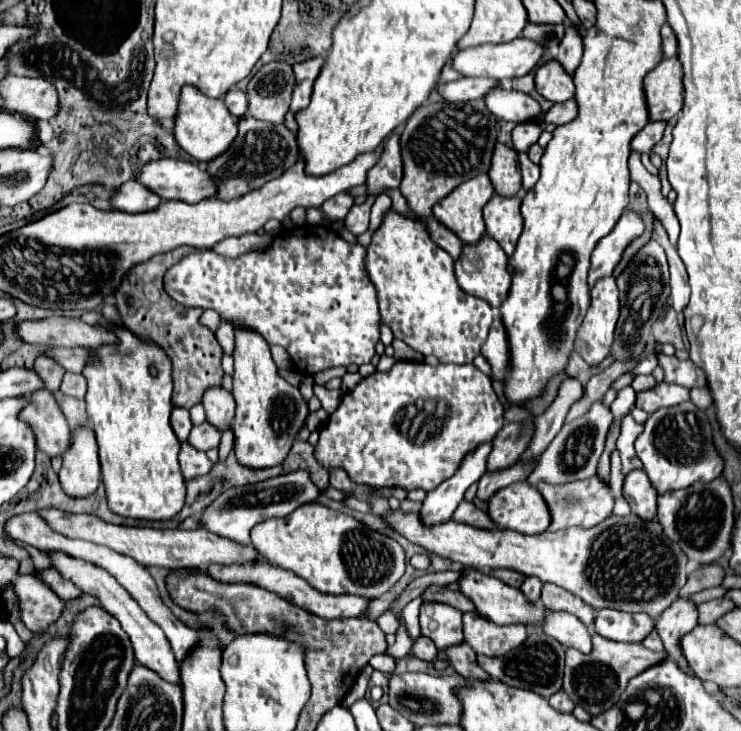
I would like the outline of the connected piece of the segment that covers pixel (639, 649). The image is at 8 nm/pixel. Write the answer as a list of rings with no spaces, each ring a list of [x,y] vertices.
[[[600,635],[592,637],[594,649],[590,655],[582,655],[576,649],[566,651],[566,667],[564,667],[564,691],[570,695],[570,699],[584,707],[588,713],[598,715],[604,709],[610,709],[620,693],[626,689],[628,681],[642,671],[662,663],[668,655],[666,651],[650,651],[642,643],[618,643],[618,641],[608,641]]]

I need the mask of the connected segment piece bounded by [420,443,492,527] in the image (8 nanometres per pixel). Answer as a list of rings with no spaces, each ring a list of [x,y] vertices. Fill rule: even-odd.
[[[490,443],[480,445],[480,449],[476,449],[476,453],[472,453],[472,457],[468,457],[468,461],[464,461],[464,465],[448,481],[444,481],[444,485],[438,485],[426,495],[420,509],[424,525],[434,527],[452,521],[456,507],[464,499],[464,491],[484,475],[490,449]]]

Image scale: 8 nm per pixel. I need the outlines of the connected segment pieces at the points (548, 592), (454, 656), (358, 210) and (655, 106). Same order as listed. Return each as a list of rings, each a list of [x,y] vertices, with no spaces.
[[[544,585],[542,587],[542,605],[550,611],[566,611],[576,615],[586,627],[592,625],[596,617],[596,609],[592,609],[588,603],[584,603],[580,597],[568,593],[566,589],[560,589],[556,585]]]
[[[454,645],[452,649],[446,651],[456,673],[460,673],[466,679],[476,679],[476,681],[488,681],[490,675],[480,669],[480,665],[476,663],[476,653],[470,649],[470,645]]]
[[[368,197],[364,201],[364,205],[354,205],[352,211],[348,213],[348,217],[344,219],[344,227],[354,233],[354,235],[362,235],[368,229],[368,217],[370,217],[370,207],[374,203],[374,197]]]
[[[662,59],[644,77],[644,97],[650,121],[670,121],[682,109],[684,91],[680,85],[680,61]]]

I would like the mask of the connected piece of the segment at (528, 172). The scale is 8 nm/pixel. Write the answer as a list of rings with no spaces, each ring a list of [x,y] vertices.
[[[520,153],[518,159],[520,159],[520,169],[522,169],[522,189],[530,191],[540,179],[540,167],[534,165],[526,153]]]

